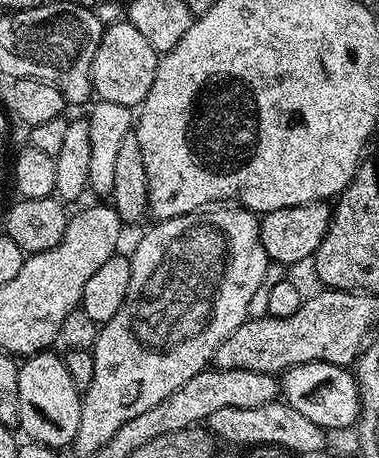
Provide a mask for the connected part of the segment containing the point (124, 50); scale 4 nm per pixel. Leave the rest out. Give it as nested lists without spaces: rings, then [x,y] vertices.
[[[126,22],[106,25],[101,46],[97,46],[97,54],[93,54],[91,86],[94,95],[105,102],[117,102],[117,106],[138,109],[149,94],[149,86],[153,86],[160,59],[160,53],[149,46],[137,26]]]

